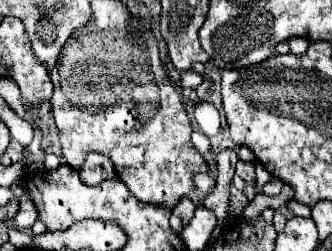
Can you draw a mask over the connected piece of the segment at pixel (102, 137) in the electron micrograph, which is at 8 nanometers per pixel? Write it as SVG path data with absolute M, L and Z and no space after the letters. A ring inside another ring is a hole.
M162 63L152 67L148 79L156 79L156 83L124 83L120 91L108 91L100 107L76 107L76 99L68 95L68 87L54 83L50 105L60 131L62 153L70 167L80 169L88 153L102 153L112 159L118 177L132 195L144 203L174 207L180 197L194 191L194 175L210 173L210 165L192 147L192 125L182 95L168 81Z

